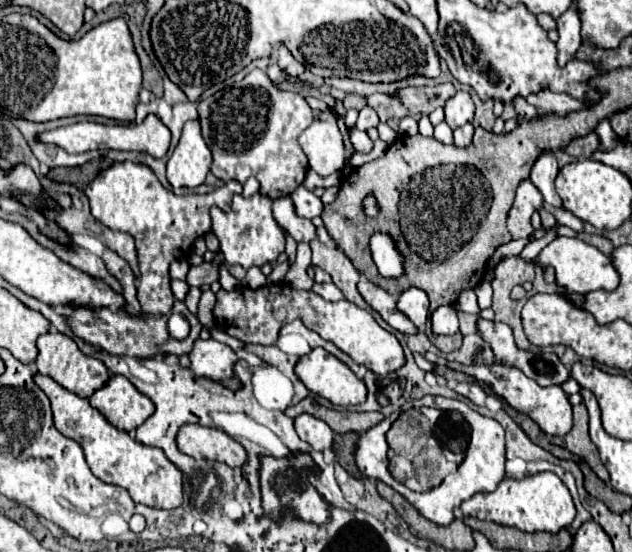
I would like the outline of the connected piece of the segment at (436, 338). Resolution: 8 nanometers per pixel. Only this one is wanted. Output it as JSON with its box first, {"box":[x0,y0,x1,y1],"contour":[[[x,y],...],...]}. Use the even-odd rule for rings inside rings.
{"box":[426,329,462,353],"contour":[[[426,329],[426,335],[428,335],[428,339],[430,339],[438,349],[442,349],[444,353],[450,353],[450,351],[456,351],[456,349],[462,347],[462,334],[460,332],[446,336],[436,335],[436,333],[432,333],[430,329]]]}

